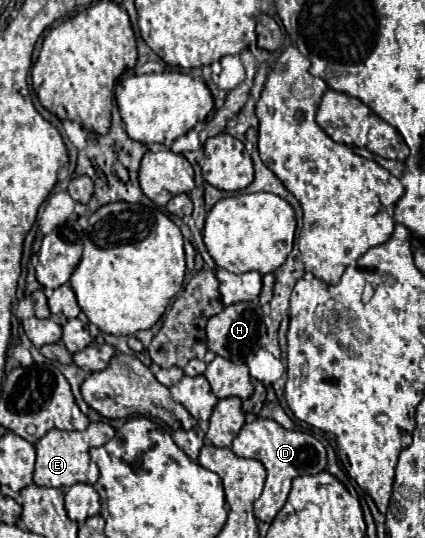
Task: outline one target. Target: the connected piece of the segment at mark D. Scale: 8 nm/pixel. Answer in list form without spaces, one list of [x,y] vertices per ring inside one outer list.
[[[256,418],[254,422],[244,424],[238,436],[234,438],[230,450],[242,458],[256,458],[266,466],[268,476],[266,476],[264,492],[254,502],[254,514],[262,522],[272,522],[274,516],[280,512],[280,508],[284,506],[288,498],[292,478],[302,476],[302,474],[318,474],[326,468],[326,450],[314,436],[306,432],[286,430],[270,418]]]

